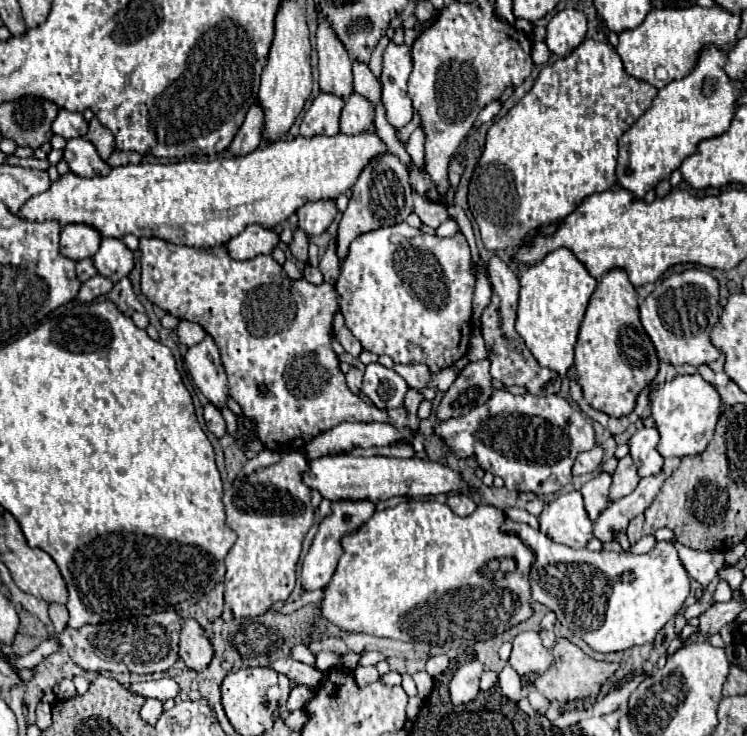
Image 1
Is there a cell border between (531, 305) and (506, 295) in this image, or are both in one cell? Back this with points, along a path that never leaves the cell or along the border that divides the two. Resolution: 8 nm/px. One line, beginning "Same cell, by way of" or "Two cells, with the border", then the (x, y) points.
Two cells, with the border (518, 272), (521, 288), (519, 289), (520, 301), (517, 309), (515, 329), (523, 338), (531, 353), (534, 354), (540, 366), (554, 370), (563, 378)

